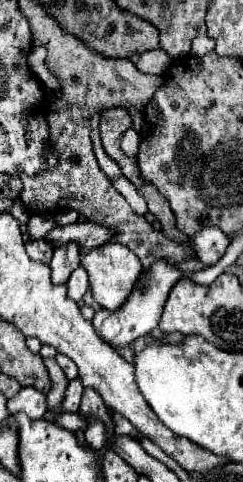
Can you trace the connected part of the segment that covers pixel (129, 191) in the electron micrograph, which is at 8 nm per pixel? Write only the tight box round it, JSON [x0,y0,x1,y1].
[114,177,146,215]

